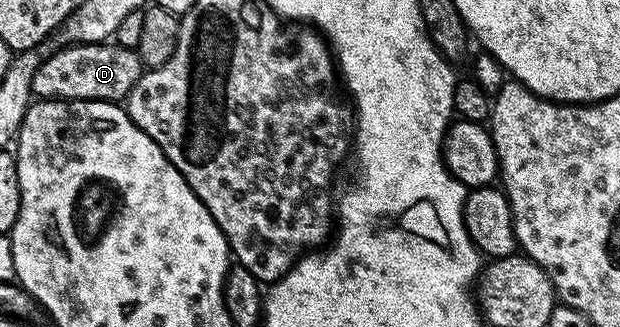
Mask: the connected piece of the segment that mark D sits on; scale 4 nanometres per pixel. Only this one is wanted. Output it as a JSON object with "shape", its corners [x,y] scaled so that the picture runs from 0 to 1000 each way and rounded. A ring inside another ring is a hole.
{"shape":[[[187,128],[127,131],[94,150],[63,199],[53,229],[53,287],[61,306],[108,303],[135,309],[168,303],[171,315],[206,306],[211,272],[231,226],[227,177],[213,144],[192,144]]]}

